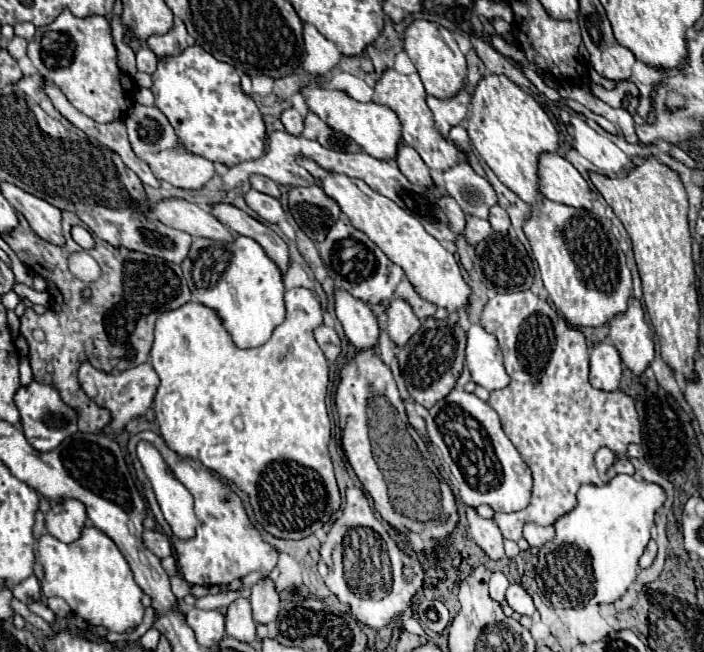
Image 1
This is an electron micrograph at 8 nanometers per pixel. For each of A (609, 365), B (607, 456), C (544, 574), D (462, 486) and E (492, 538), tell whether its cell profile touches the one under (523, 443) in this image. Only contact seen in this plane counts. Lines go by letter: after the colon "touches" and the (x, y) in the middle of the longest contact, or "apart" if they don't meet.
A: touches (590, 380)
B: touches (594, 456)
C: touches (577, 499)
D: touches (519, 454)
E: touches (499, 528)

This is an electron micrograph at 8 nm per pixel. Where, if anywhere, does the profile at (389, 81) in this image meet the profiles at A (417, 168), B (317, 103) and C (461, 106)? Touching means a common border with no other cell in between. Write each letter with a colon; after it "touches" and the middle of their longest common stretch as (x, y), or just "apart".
A: touches (417, 154)
B: touches (393, 112)
C: touches (433, 118)

